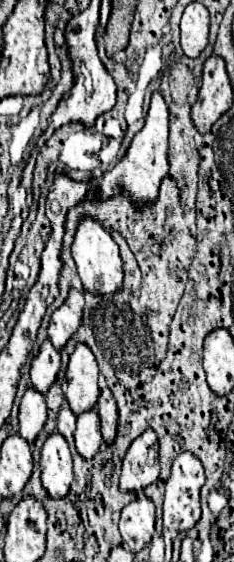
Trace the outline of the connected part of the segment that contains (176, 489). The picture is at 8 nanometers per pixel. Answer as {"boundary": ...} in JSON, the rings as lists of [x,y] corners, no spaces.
{"boundary":[[[183,451],[171,467],[171,477],[167,479],[167,489],[165,489],[165,503],[163,503],[163,537],[165,541],[173,541],[177,533],[191,529],[199,517],[201,517],[201,507],[199,507],[199,491],[205,483],[205,469],[201,461],[191,453]]]}

